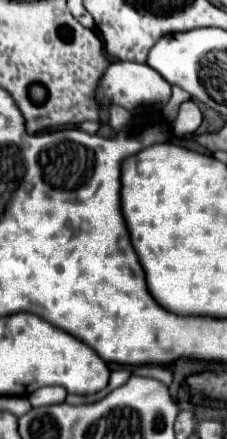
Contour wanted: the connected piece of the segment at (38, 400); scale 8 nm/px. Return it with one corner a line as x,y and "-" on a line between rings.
46,386
38,388
30,398
32,398
32,406
48,406
48,404
58,404
64,402
67,391
62,386

